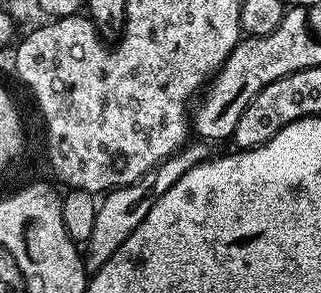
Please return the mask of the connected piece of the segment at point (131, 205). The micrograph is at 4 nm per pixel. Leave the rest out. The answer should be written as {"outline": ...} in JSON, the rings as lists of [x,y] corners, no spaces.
{"outline":[[[197,140],[194,143],[194,146],[192,144],[182,146],[176,154],[172,154],[167,161],[161,162],[151,172],[144,174],[137,182],[108,191],[100,199],[91,236],[83,246],[86,271],[95,272],[103,264],[107,264],[107,260],[111,260],[115,252],[119,252],[119,244],[123,244],[123,240],[127,240],[127,236],[131,236],[131,232],[135,232],[135,228],[143,224],[143,216],[151,212],[151,204],[155,204],[155,200],[159,200],[159,196],[163,196],[163,192],[167,192],[167,188],[171,188],[171,184],[175,184],[175,180],[179,180],[183,172],[195,168],[210,157],[211,151],[205,147],[208,145],[204,141]]]}

